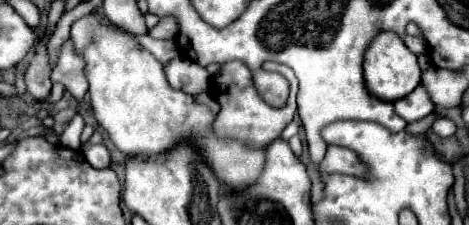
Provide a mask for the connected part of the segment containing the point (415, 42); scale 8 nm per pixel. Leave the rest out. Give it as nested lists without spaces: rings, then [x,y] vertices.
[[[404,35],[402,37],[404,39],[404,43],[406,43],[406,47],[408,49],[412,49],[412,53],[426,53],[426,41],[422,39],[422,37],[412,37],[412,35]]]

